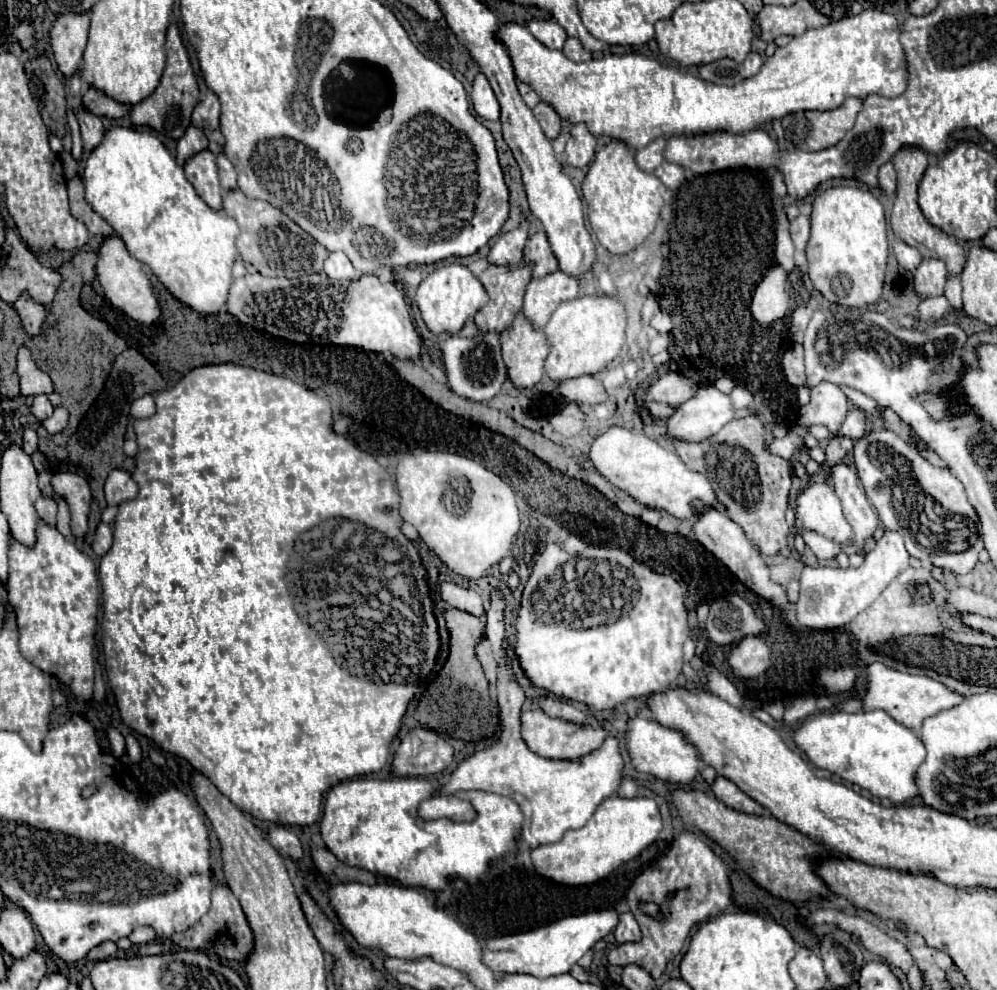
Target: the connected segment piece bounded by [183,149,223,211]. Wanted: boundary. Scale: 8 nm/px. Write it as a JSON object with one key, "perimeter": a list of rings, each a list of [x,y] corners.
{"perimeter":[[[205,149],[195,153],[193,157],[189,157],[183,165],[185,169],[185,177],[189,179],[189,183],[195,187],[195,191],[199,193],[199,197],[215,211],[221,209],[221,195],[223,189],[219,185],[219,177],[217,177],[217,165],[215,165],[215,155]]]}

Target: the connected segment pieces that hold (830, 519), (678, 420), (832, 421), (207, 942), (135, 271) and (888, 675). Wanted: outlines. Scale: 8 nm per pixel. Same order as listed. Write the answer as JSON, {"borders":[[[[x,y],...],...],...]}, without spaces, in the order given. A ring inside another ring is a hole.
{"borders":[[[[811,481],[807,487],[801,489],[801,493],[797,495],[797,517],[801,519],[801,525],[805,529],[811,529],[835,543],[851,543],[851,527],[849,523],[845,521],[843,513],[841,513],[841,503],[839,503],[839,497],[835,495],[835,489],[829,481]]],[[[707,385],[707,387],[699,387],[697,393],[683,403],[675,415],[669,419],[667,423],[667,437],[677,437],[677,439],[687,439],[687,441],[703,441],[709,439],[711,435],[715,435],[725,423],[733,421],[735,409],[733,409],[733,401],[727,393],[721,393],[715,385]]],[[[821,381],[811,389],[811,401],[801,409],[799,423],[801,425],[825,425],[831,433],[837,433],[841,429],[841,423],[847,415],[847,397],[845,393],[829,383]]],[[[215,879],[215,889],[213,889],[213,897],[211,897],[211,909],[207,915],[203,915],[203,919],[187,929],[185,933],[179,933],[179,935],[173,935],[171,937],[173,943],[177,943],[181,949],[199,949],[199,951],[213,951],[217,953],[219,957],[225,957],[225,959],[237,959],[237,961],[243,961],[247,959],[249,951],[253,949],[253,935],[251,935],[251,929],[247,925],[247,919],[241,911],[241,905],[239,901],[235,899],[235,895],[223,887],[217,879]]],[[[113,235],[111,239],[105,239],[101,249],[99,249],[99,261],[97,261],[97,279],[107,295],[107,299],[121,309],[127,317],[143,323],[143,325],[157,325],[161,319],[161,309],[159,309],[159,301],[157,295],[151,287],[151,281],[143,269],[143,265],[131,257],[131,253],[127,251],[125,243]]],[[[881,663],[869,665],[865,671],[869,671],[869,691],[863,699],[863,711],[875,711],[883,709],[887,711],[897,723],[903,723],[905,727],[917,731],[923,723],[923,719],[937,715],[939,711],[955,707],[959,701],[963,701],[961,695],[955,695],[953,691],[947,691],[941,683],[935,683],[933,679],[919,677],[919,675],[905,675],[895,669],[889,669]]]]}

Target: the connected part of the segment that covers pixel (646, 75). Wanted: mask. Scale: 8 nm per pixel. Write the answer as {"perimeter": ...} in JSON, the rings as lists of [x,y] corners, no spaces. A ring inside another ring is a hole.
{"perimeter":[[[865,9],[859,15],[843,17],[831,25],[819,29],[807,29],[803,35],[793,37],[785,47],[777,47],[773,57],[769,57],[761,71],[745,79],[735,87],[719,87],[707,83],[689,73],[681,73],[679,69],[661,65],[659,61],[639,55],[639,53],[609,53],[593,57],[587,63],[573,63],[561,51],[553,51],[543,47],[523,25],[505,23],[499,25],[495,35],[499,43],[507,47],[511,55],[511,63],[515,67],[517,83],[525,83],[535,89],[539,99],[555,109],[559,117],[569,123],[587,123],[587,129],[593,135],[605,135],[615,141],[625,143],[631,149],[641,149],[655,137],[665,135],[689,135],[689,133],[707,133],[707,131],[731,131],[731,133],[747,133],[759,127],[765,121],[781,119],[787,113],[797,111],[831,111],[843,105],[843,99],[857,97],[865,99],[867,95],[881,97],[899,97],[907,89],[909,73],[905,51],[899,43],[899,25],[897,19],[879,9]]]}

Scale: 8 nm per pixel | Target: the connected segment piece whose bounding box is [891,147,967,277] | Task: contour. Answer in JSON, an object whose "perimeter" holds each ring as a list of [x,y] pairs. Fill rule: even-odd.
{"perimeter":[[[905,147],[899,153],[895,153],[893,165],[897,171],[897,197],[895,197],[895,205],[893,205],[893,213],[891,213],[891,229],[893,229],[895,237],[907,245],[919,249],[923,259],[941,259],[947,265],[947,277],[961,275],[961,271],[965,269],[965,263],[967,263],[963,247],[957,243],[955,237],[949,237],[943,231],[929,225],[923,217],[923,211],[917,205],[917,189],[929,167],[927,153],[917,147]]]}

